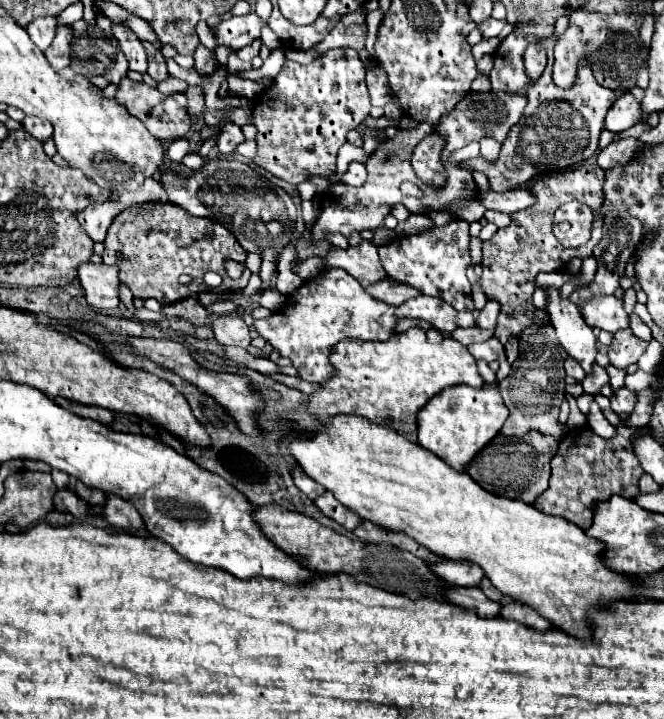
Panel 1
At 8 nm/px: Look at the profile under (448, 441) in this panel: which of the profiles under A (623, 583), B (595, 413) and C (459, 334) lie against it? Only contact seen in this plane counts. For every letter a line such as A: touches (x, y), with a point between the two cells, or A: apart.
A: touches (440, 457)
B: apart
C: apart

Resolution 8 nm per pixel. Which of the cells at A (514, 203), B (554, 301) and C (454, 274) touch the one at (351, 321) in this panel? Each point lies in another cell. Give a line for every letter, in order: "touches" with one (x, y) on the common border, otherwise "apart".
A: apart
B: apart
C: touches (440, 299)

